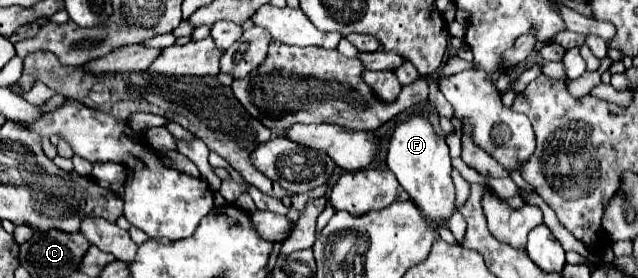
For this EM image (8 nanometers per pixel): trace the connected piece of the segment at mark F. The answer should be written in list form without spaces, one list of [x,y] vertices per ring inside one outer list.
[[[413,116],[399,124],[387,144],[385,162],[395,174],[399,184],[411,196],[411,200],[421,208],[425,218],[431,222],[445,222],[455,210],[455,188],[451,182],[451,158],[447,142],[435,132],[433,124],[425,116]]]

